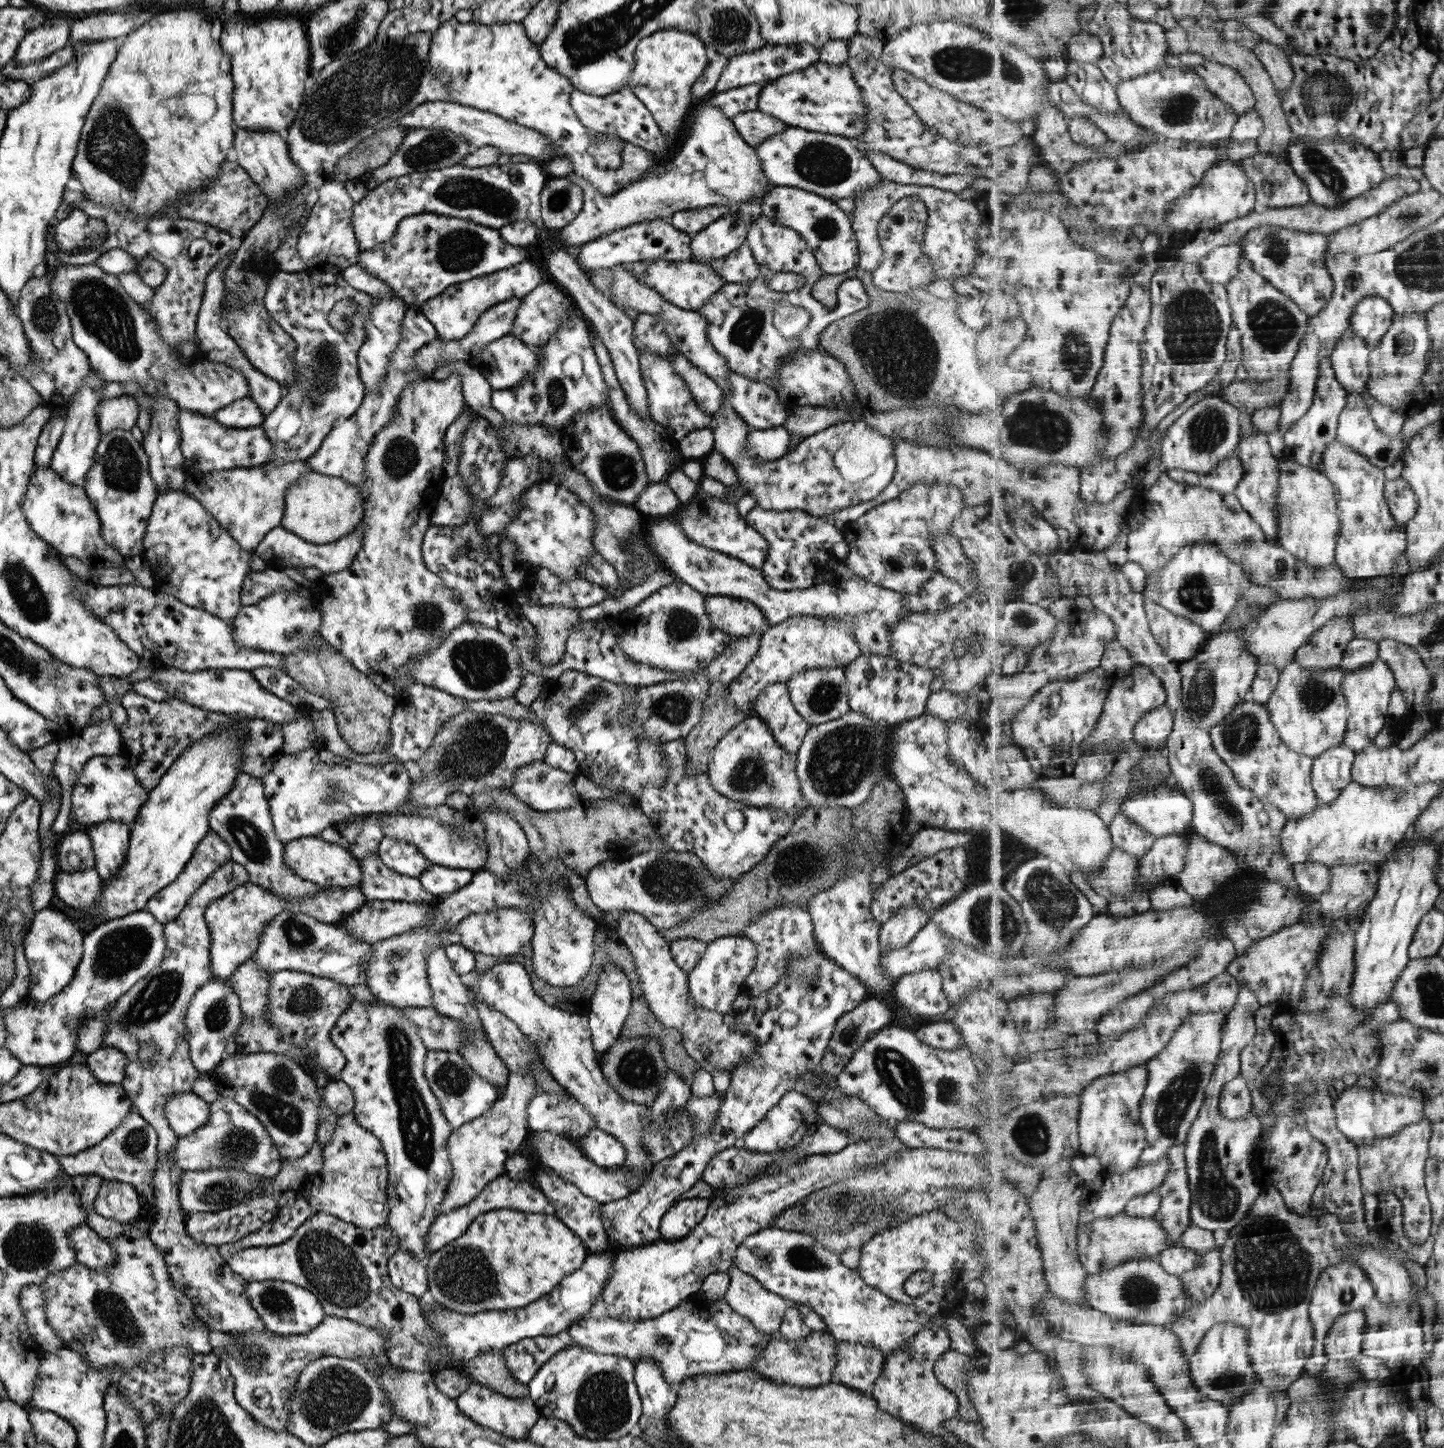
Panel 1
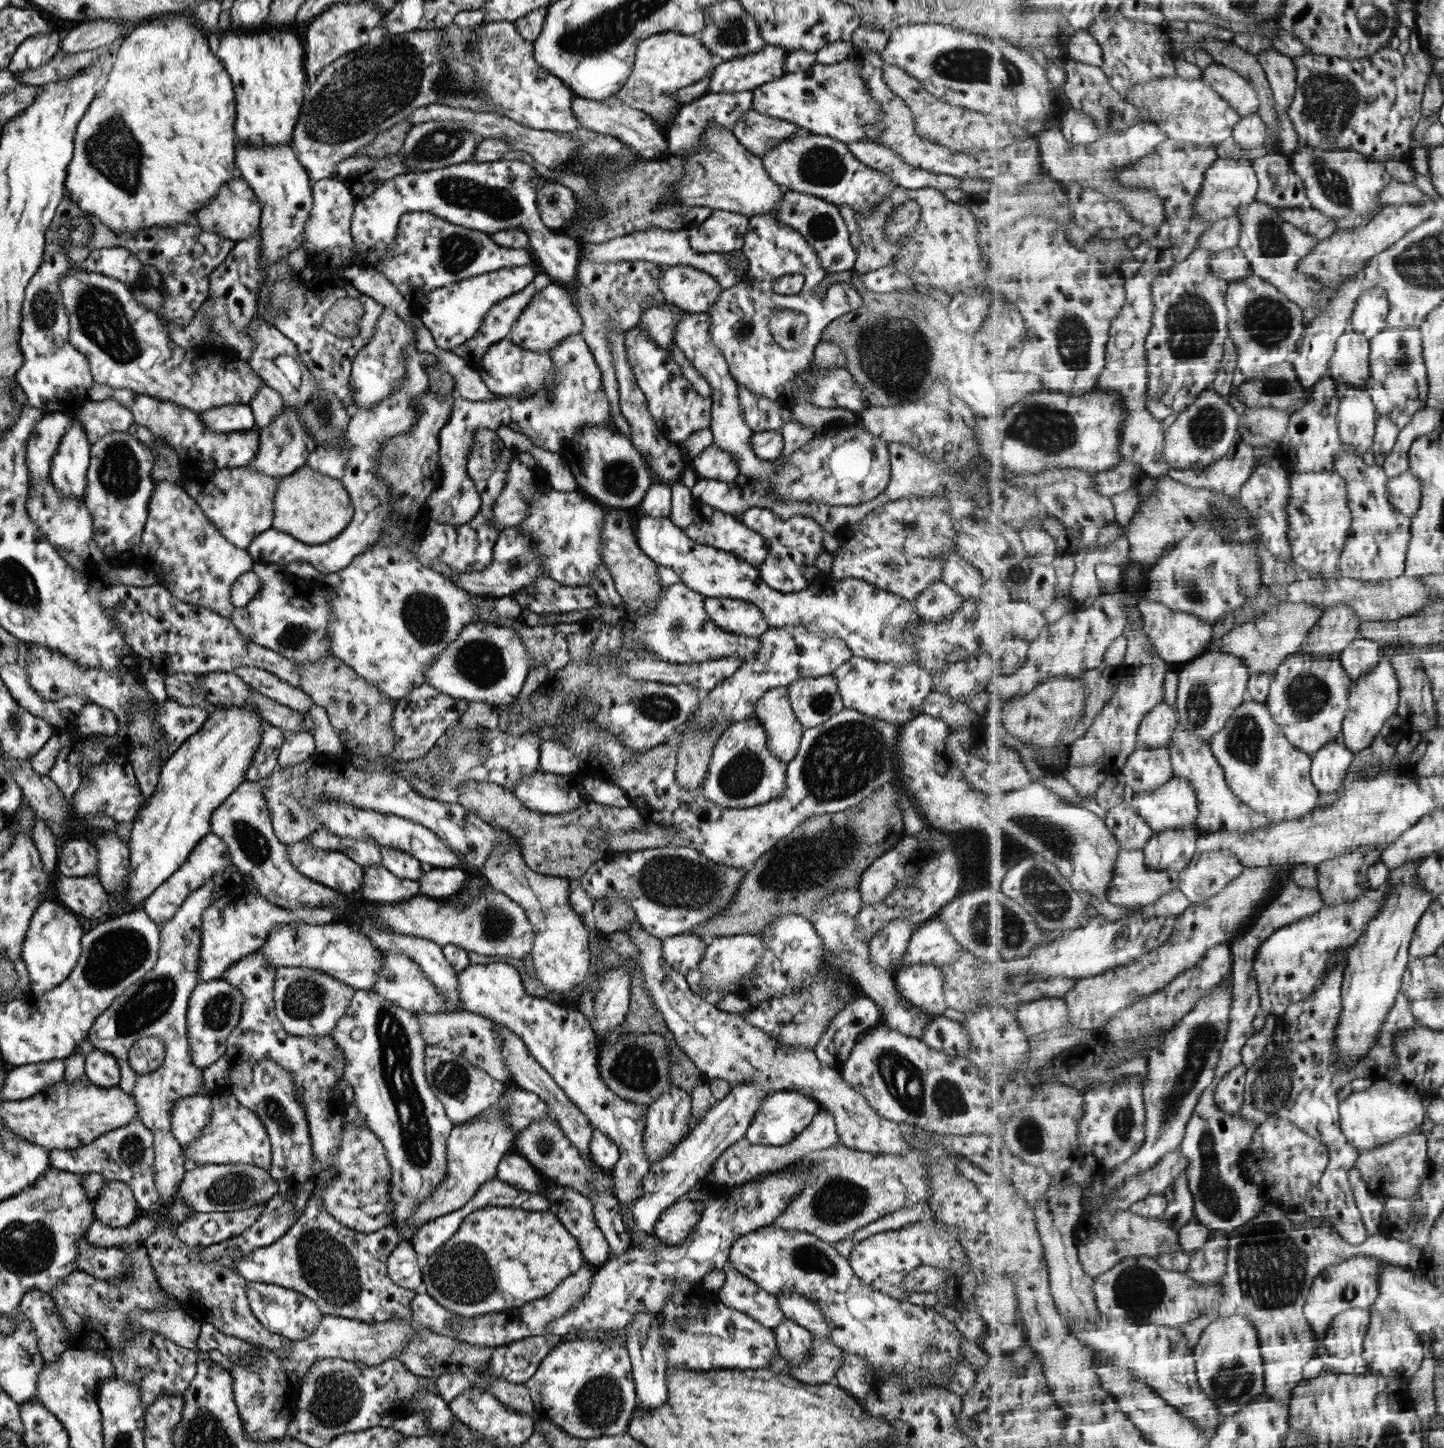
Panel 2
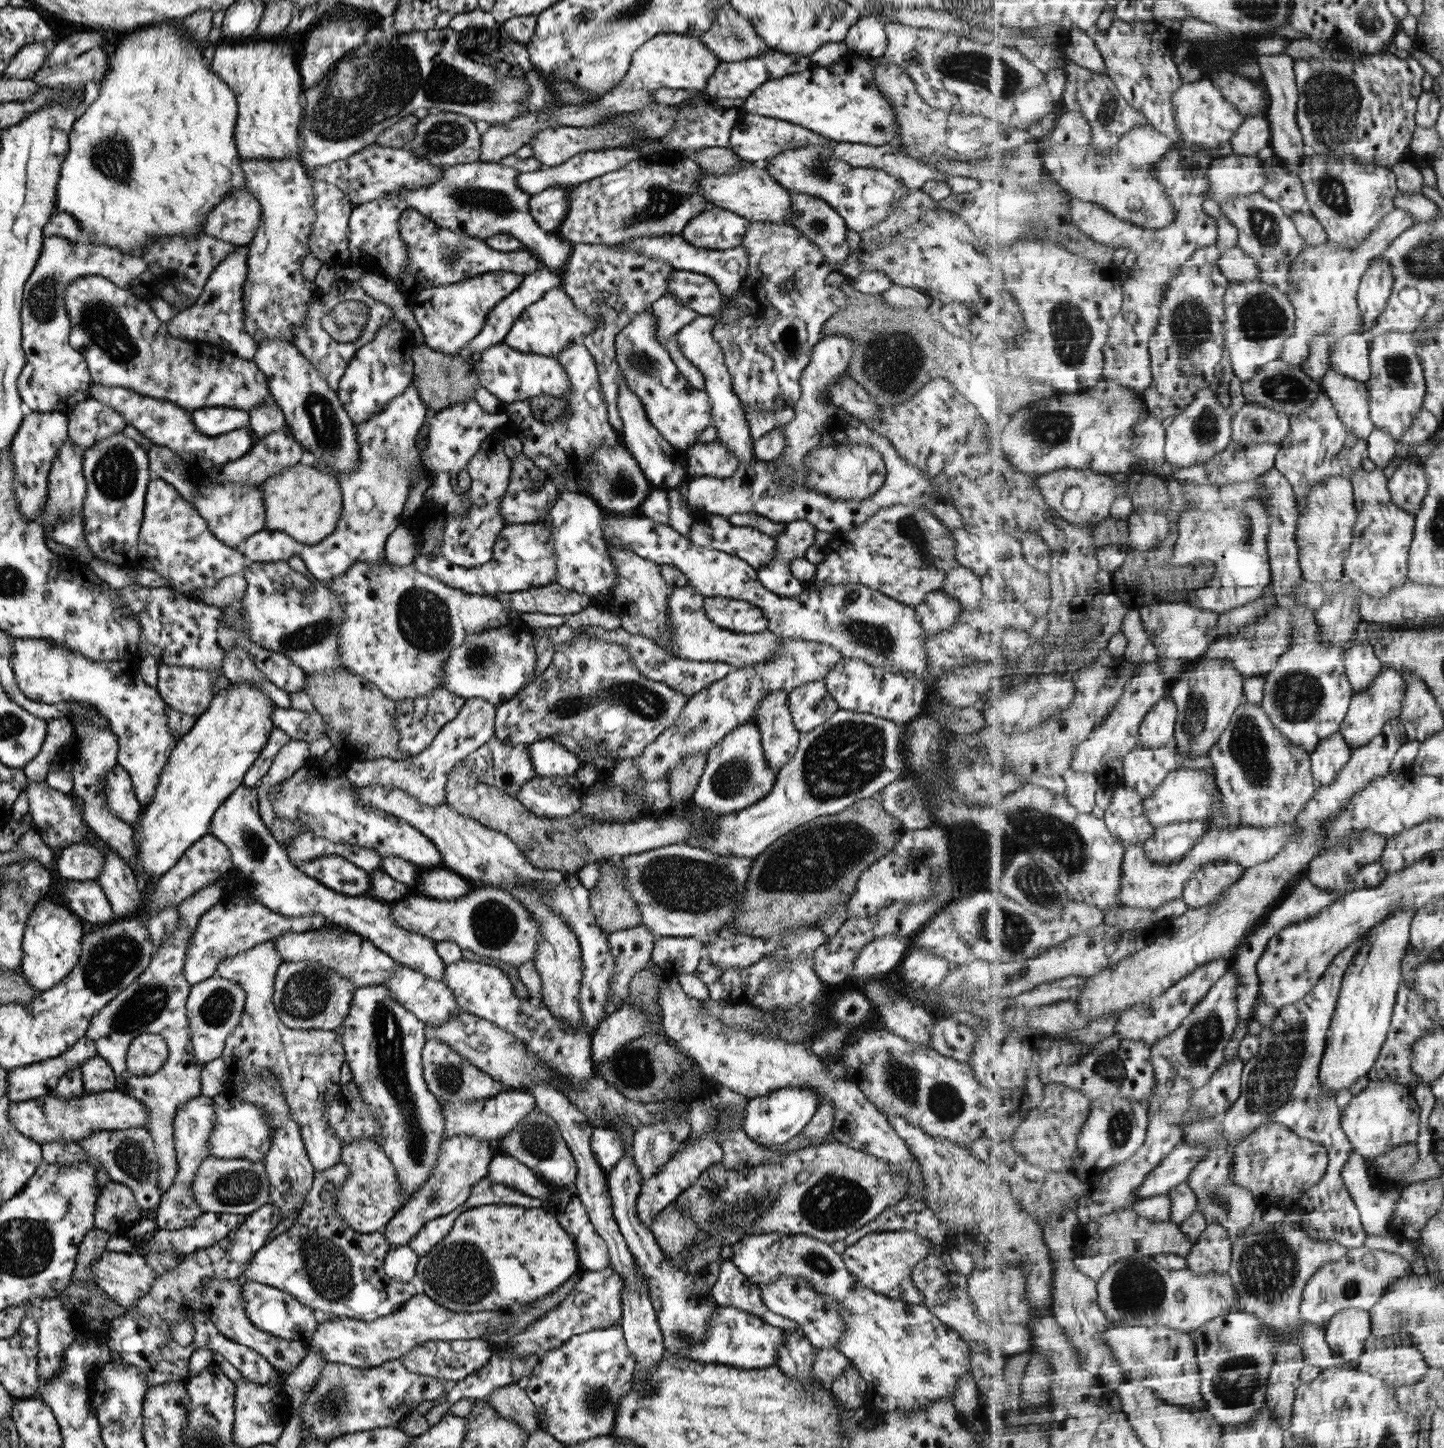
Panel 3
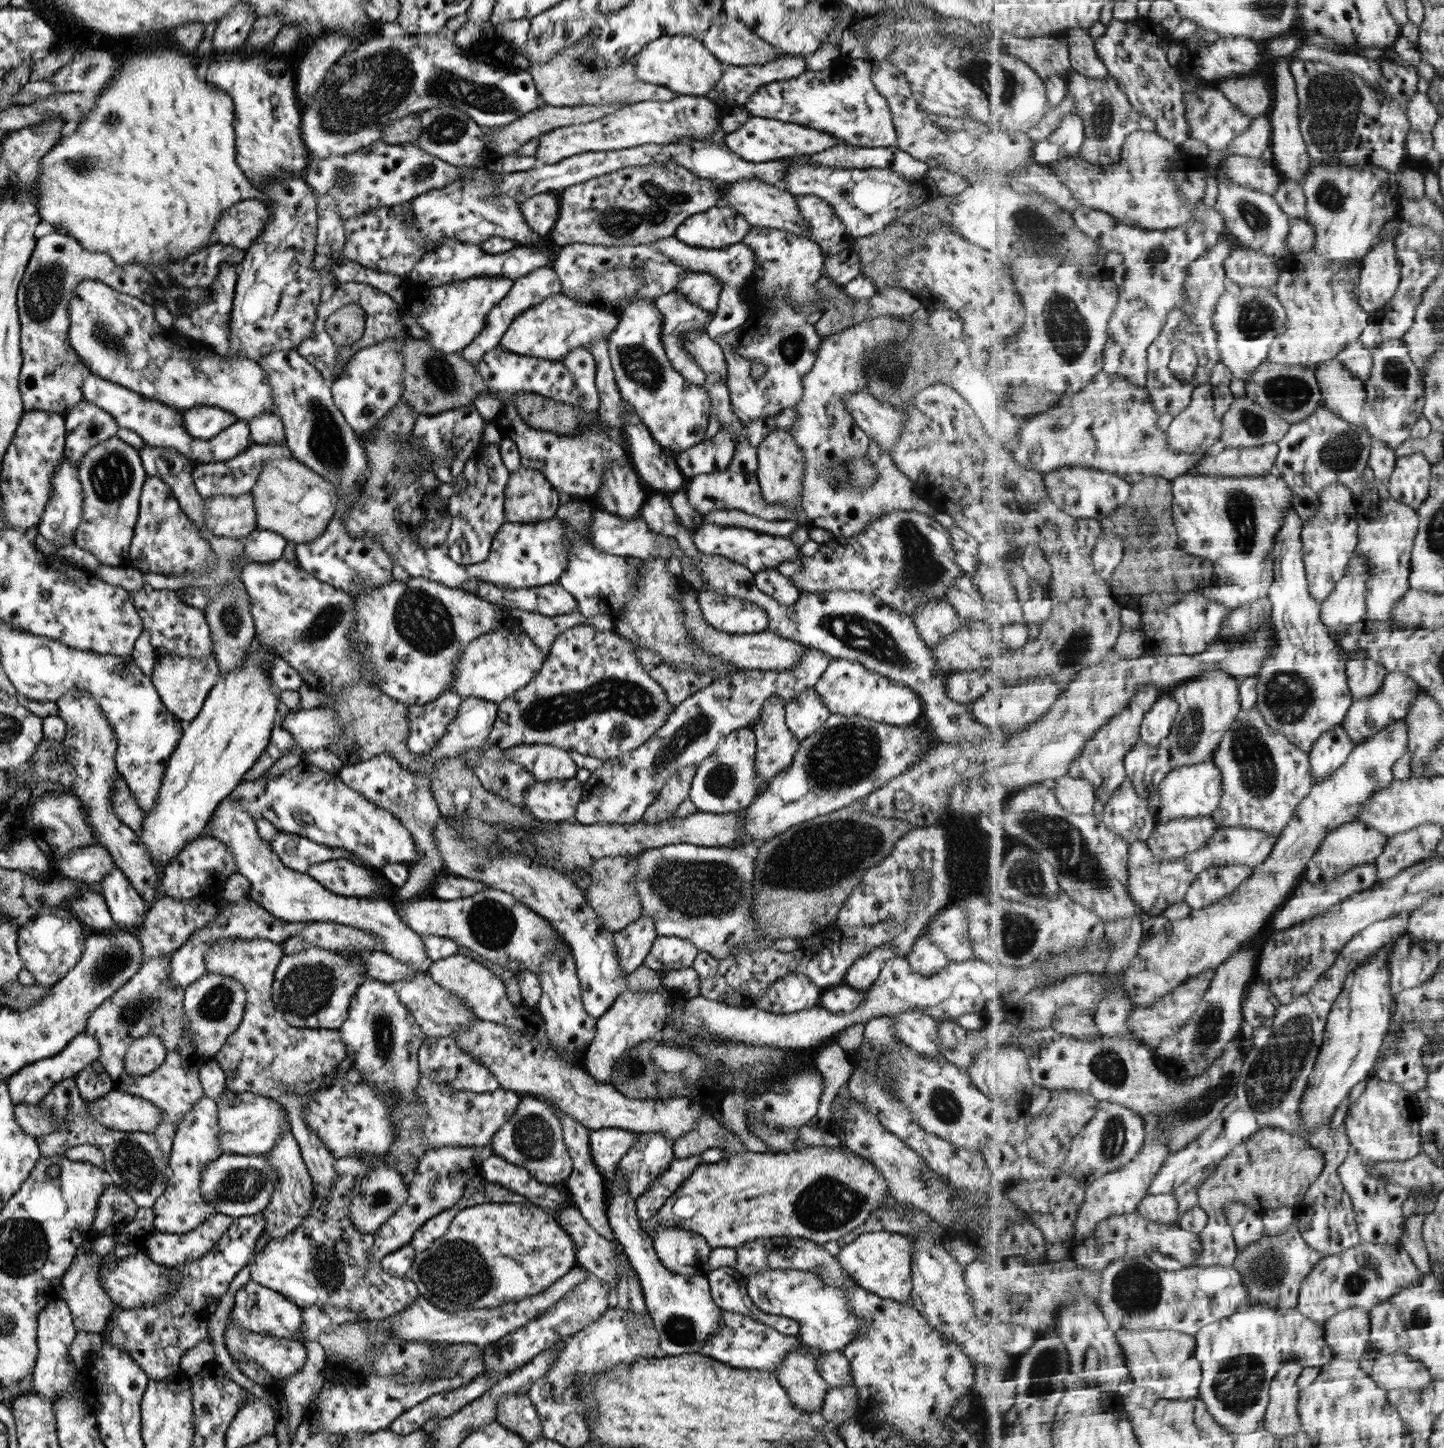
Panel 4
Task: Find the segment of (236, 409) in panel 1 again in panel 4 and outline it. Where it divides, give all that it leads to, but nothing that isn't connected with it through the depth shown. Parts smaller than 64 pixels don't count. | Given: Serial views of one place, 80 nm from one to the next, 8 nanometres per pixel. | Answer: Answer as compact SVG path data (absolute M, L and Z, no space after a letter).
M197 406L180 413L186 433L199 440L209 440L237 421L232 414L213 406Z

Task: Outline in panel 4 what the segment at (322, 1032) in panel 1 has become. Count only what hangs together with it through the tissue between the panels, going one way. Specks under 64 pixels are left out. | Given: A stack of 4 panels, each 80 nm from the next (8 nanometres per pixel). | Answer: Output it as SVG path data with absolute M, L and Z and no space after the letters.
M309 947L299 954L283 955L273 973L271 998L283 1020L292 1027L308 1029L338 1029L347 1014L348 1004L358 987L358 980L364 978L365 967L355 957L339 957L324 949Z

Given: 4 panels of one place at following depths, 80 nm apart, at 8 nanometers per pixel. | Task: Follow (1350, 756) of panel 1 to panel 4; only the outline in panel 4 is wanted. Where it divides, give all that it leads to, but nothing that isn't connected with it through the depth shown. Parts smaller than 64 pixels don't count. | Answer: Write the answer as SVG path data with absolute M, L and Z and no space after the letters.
M1343 726L1323 733L1310 752L1312 774L1317 780L1333 776L1334 772L1348 761L1356 745Z

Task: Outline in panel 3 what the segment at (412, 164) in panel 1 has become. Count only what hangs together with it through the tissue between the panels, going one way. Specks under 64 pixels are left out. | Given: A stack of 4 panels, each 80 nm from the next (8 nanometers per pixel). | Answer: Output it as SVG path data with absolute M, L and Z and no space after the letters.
M451 111L427 113L415 125L414 137L405 144L413 154L427 159L428 163L447 168L480 160L481 131L470 118Z

